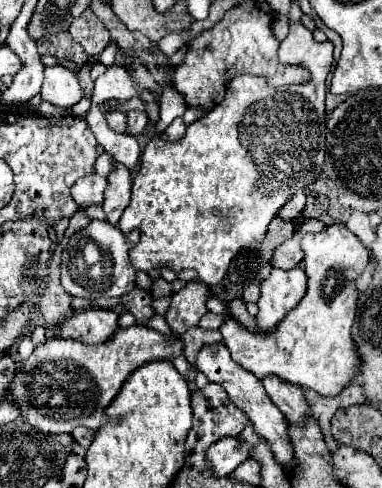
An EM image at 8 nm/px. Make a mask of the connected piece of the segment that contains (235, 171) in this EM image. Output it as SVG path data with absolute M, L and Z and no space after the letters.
M290 24L286 40L280 42L280 58L286 64L304 66L310 74L306 84L274 88L266 78L238 74L230 80L224 100L192 122L178 142L168 142L162 134L148 142L140 158L140 170L134 174L132 200L118 222L118 228L126 234L134 228L142 232L140 242L130 250L130 260L136 270L148 272L170 266L170 270L180 272L194 268L202 282L216 286L224 278L232 258L266 234L270 220L284 202L320 176L326 148L322 136L322 120L326 122L324 82L332 68L332 52L334 44L330 40L316 42L312 32L302 24Z

